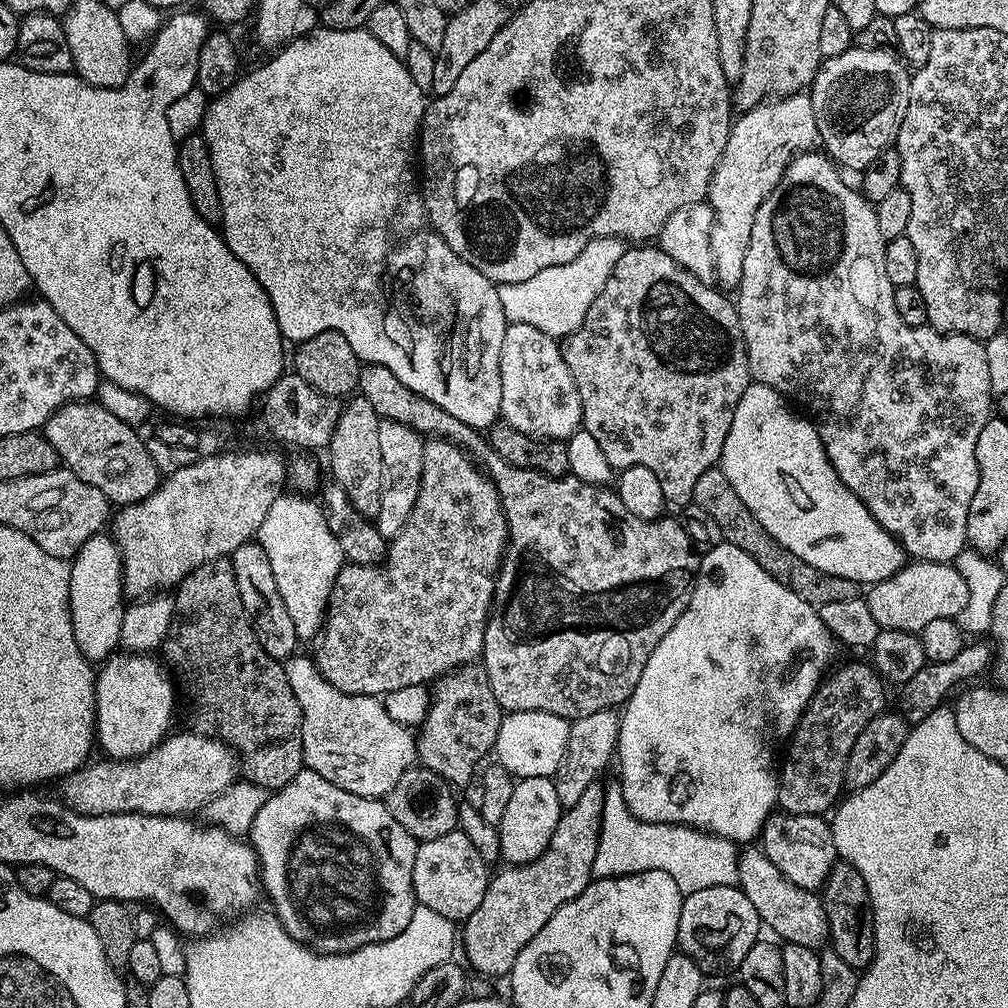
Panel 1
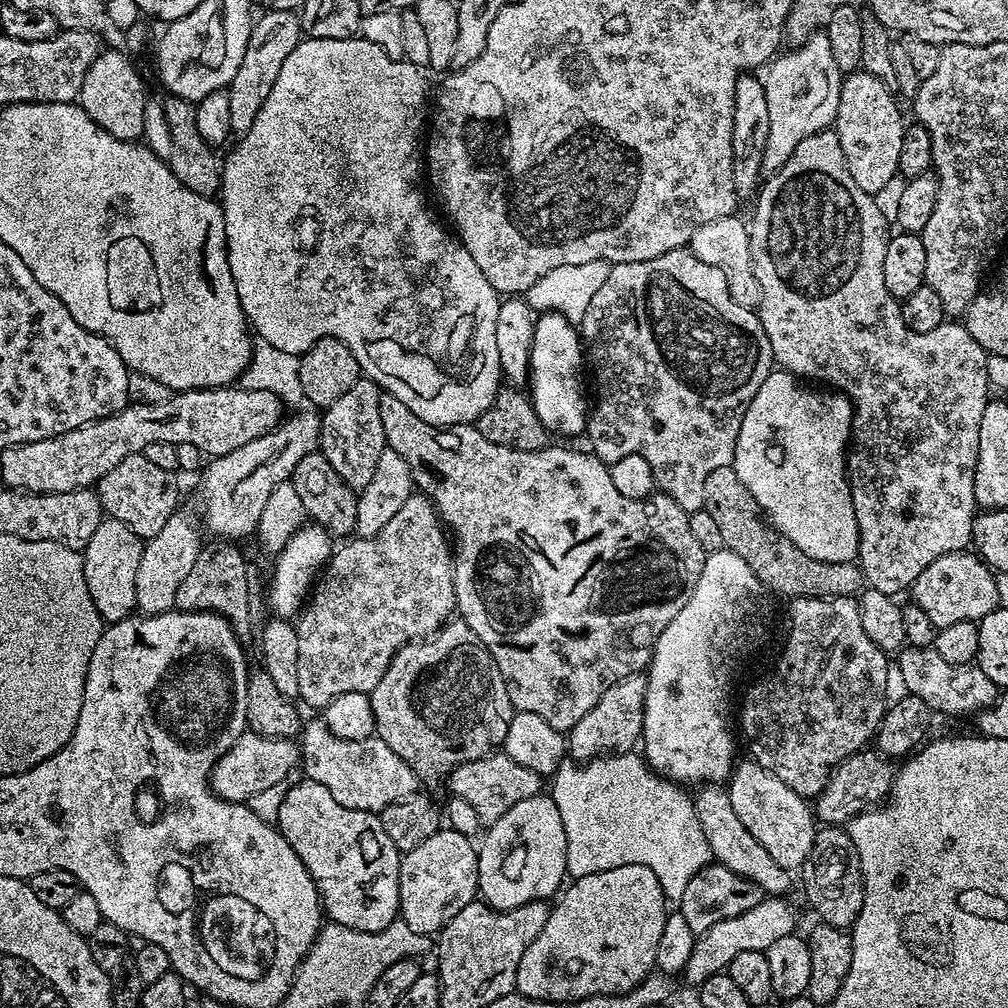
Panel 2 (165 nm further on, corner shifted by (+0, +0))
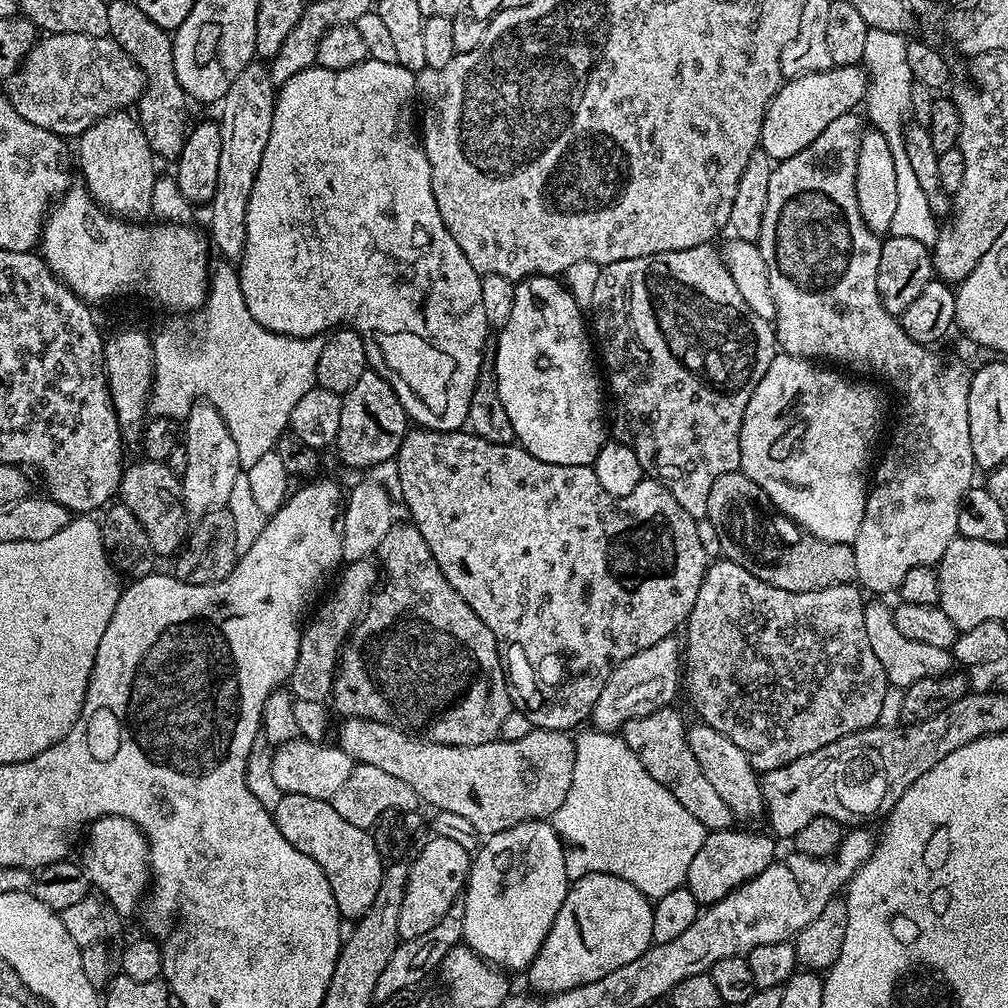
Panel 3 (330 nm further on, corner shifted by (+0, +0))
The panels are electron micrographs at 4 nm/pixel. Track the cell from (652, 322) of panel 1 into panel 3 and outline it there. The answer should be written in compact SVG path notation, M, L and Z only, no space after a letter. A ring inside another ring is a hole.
M715 243L690 246L686 250L677 252L659 252L653 256L630 258L603 265L598 278L598 287L594 289L590 324L594 329L594 340L598 345L598 356L606 373L606 384L610 389L611 399L612 396L616 399L616 417L613 420L611 417L610 420L611 435L612 432L616 435L613 436L615 443L630 446L630 450L638 454L638 462L642 462L645 473L665 484L670 494L678 498L678 506L682 506L686 514L693 516L696 521L705 519L708 515L706 502L710 499L710 486L714 486L714 482L718 482L722 474L730 474L739 469L740 431L746 406L750 406L750 394L754 394L758 382L762 382L762 374L766 374L770 362L778 355L775 327L766 318L758 318L758 314L754 314L754 310L746 306L738 286L734 286L734 278L730 278L730 270L726 268L721 249Z

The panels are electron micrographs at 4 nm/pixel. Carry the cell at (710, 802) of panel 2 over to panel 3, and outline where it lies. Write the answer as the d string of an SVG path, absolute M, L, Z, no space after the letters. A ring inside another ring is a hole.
M676 706L659 708L654 710L654 714L646 714L642 718L626 722L622 735L630 750L638 754L638 762L646 766L650 778L666 786L666 790L670 790L670 794L674 794L674 798L678 798L678 802L682 802L682 806L686 806L686 810L690 810L690 814L694 814L694 818L702 822L705 830L717 832L733 827L734 817L730 806L722 802L718 790L714 790L714 782L706 778L702 766L698 764L698 758L694 756L694 750L690 750L688 728Z

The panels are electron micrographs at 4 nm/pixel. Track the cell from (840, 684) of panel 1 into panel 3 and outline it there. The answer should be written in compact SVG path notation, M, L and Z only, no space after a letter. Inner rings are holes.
M720 558L709 563L702 586L698 590L698 598L694 598L694 606L686 621L688 644L686 640L686 659L682 664L682 676L686 681L686 688L692 691L692 700L696 703L699 719L718 730L718 734L726 734L726 738L730 738L730 742L734 742L734 746L738 746L738 750L742 750L750 758L757 773L763 774L778 766L786 766L798 758L806 758L806 754L814 754L814 750L822 750L830 746L830 742L838 742L838 738L867 728L875 728L881 723L880 715L884 712L890 685L886 678L886 670L882 670L882 662L878 662L874 649L870 646L870 634L866 634L864 617L866 600L860 595L861 589L855 583L809 592L778 590L778 586L762 582L762 578L750 574L750 570L738 566L733 560Z

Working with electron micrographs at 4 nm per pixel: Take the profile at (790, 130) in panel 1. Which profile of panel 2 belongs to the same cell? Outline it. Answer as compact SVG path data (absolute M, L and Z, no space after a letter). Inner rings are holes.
M827 31L816 32L809 40L787 50L789 52L781 51L767 65L768 73L763 73L762 76L766 90L766 111L770 113L770 130L762 165L763 171L768 174L778 171L787 162L802 138L831 129L835 125L840 97L842 73L834 62L834 54L830 54Z

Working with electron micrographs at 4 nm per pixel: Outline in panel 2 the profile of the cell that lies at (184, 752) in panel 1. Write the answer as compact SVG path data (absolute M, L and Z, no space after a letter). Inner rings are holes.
M245 730L242 738L238 738L238 742L234 742L234 746L230 746L230 750L226 750L226 754L222 754L222 758L218 758L212 767L212 790L235 804L250 802L254 794L262 794L262 790L267 790L269 786L285 783L295 768L297 771L301 760L302 755L295 739L279 740Z

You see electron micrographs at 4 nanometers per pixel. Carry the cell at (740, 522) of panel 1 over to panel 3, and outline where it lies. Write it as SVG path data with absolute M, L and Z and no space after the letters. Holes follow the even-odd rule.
M737 470L730 474L722 474L722 478L718 478L714 486L710 486L710 499L706 502L706 506L708 507L706 518L714 526L714 530L718 530L721 553L738 566L750 570L750 574L762 578L762 582L778 586L778 590L791 592L826 590L830 586L842 586L856 580L858 562L854 558L851 544L826 542L810 534L805 528L801 528L790 517L776 511L775 506L768 501L768 495L745 472Z

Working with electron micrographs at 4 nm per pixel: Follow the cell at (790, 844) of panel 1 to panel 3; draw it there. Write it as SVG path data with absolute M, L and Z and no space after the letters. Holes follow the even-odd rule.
M696 722L696 725L688 728L688 741L690 750L694 750L694 756L698 758L698 764L702 766L702 772L706 774L706 778L710 778L710 782L714 782L714 790L718 790L722 802L730 806L733 817L737 821L763 821L766 809L762 780L746 753L738 750L738 746L734 746L734 742L726 738L726 734L718 734L718 730L714 730L703 722Z

